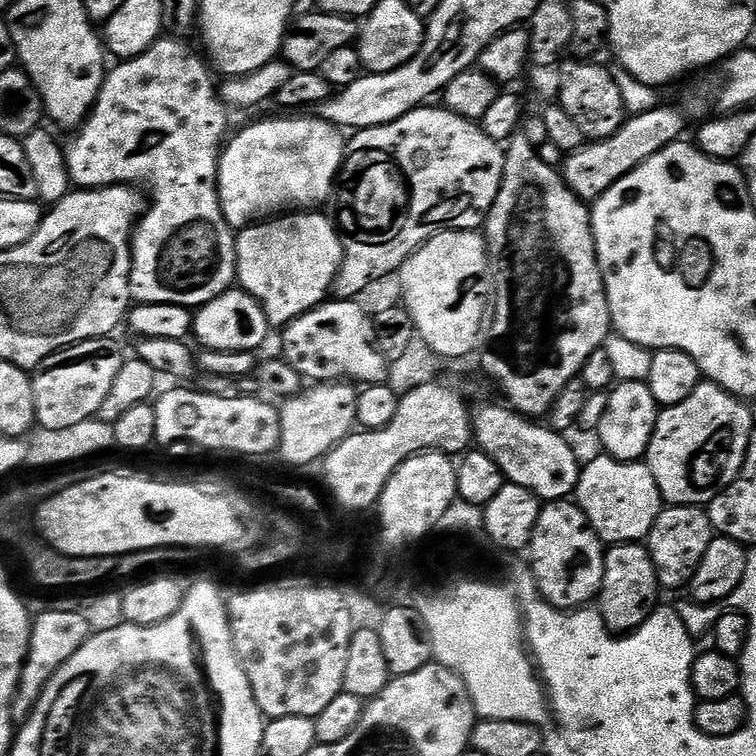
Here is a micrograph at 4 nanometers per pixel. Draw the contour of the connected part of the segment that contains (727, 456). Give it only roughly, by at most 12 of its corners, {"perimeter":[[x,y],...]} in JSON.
{"perimeter":[[702,382],[657,415],[646,463],[665,505],[735,482],[751,407]]}

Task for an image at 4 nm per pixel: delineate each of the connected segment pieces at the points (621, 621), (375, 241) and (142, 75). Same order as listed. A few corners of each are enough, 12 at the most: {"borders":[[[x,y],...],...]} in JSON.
{"borders":[[[643,543],[605,551],[598,611],[613,634],[641,628],[662,589]],[[421,106],[347,141],[334,296],[485,227],[506,148]],[[157,40],[66,144],[77,189],[152,187],[132,299],[198,310],[236,280],[218,183],[230,112]]]}

